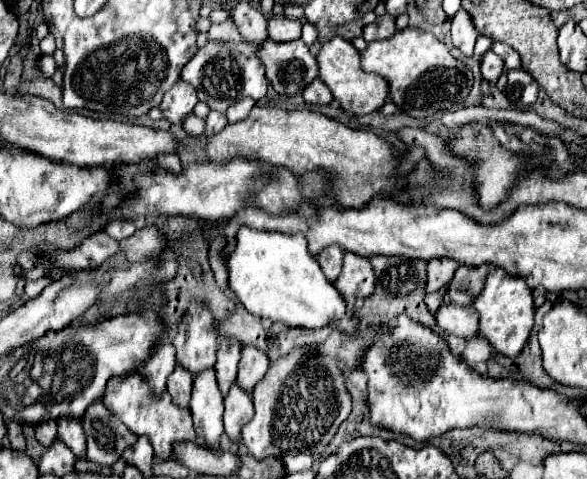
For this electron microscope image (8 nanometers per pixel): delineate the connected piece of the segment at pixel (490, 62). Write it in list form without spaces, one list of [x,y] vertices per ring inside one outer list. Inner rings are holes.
[[[489,49],[489,51],[483,55],[483,59],[481,59],[481,75],[483,75],[483,79],[487,79],[487,81],[497,81],[503,71],[505,71],[505,69],[503,69],[501,57],[497,57],[497,55]]]

